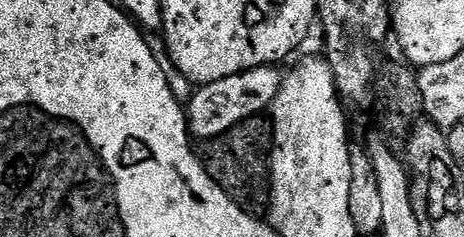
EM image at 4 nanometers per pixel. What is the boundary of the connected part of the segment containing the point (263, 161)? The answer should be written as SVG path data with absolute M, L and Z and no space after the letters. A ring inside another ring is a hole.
M258 116L235 124L226 134L206 141L203 148L205 171L209 173L231 196L239 208L248 214L261 216L269 208L269 192L271 189L271 159L273 157L273 128L270 119Z

